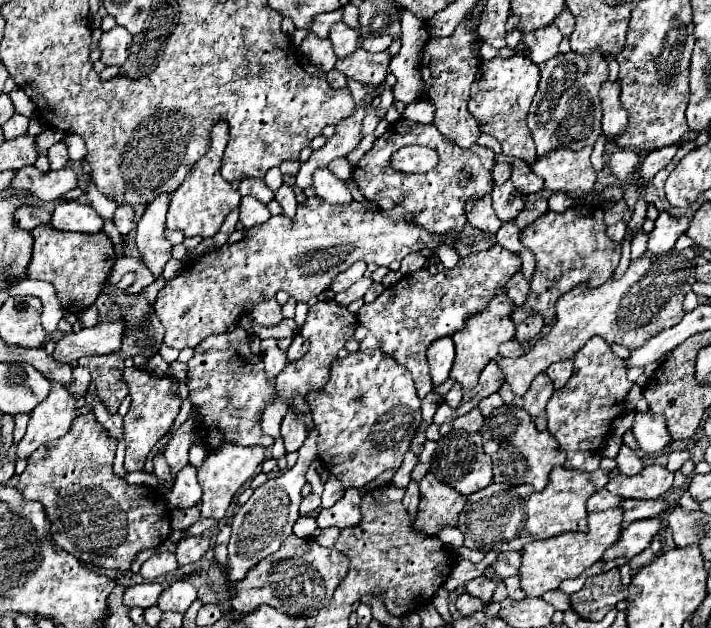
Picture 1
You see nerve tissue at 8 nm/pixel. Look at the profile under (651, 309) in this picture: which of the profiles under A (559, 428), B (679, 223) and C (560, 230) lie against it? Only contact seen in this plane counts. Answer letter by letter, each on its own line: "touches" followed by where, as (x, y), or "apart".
A: touches (591, 338)
B: touches (660, 253)
C: touches (573, 289)

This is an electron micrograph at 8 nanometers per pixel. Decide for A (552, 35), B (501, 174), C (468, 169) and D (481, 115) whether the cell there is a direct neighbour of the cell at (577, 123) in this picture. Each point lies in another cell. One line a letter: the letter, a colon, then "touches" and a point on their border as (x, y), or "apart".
A: touches (548, 59)
B: apart
C: apart
D: touches (528, 113)

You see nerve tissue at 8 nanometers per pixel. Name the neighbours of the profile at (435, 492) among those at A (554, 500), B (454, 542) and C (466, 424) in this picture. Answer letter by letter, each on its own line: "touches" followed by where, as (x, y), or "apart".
A: touches (461, 511)
B: touches (446, 526)
C: apart

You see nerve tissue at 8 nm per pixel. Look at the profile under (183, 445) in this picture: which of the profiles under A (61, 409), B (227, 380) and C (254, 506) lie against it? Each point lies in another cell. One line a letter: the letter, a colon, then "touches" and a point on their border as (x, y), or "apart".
A: apart
B: touches (196, 412)
C: apart

